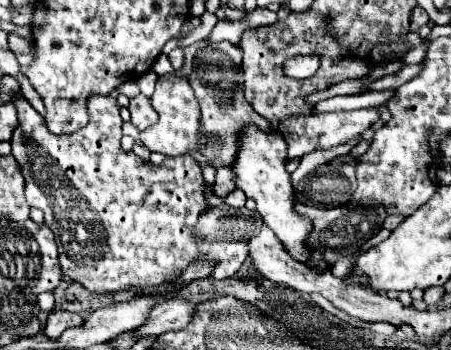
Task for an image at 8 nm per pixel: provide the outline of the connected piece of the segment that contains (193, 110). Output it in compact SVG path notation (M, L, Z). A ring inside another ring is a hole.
M167 73L159 77L157 89L151 95L151 105L159 113L157 125L147 127L141 133L141 143L149 151L163 153L167 157L177 157L177 155L187 155L199 151L199 145L207 141L203 123L201 123L201 113L199 113L199 103L195 99L195 93L187 81L187 77L179 77L175 73Z

